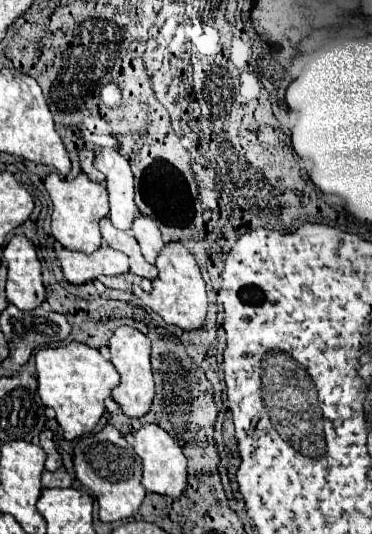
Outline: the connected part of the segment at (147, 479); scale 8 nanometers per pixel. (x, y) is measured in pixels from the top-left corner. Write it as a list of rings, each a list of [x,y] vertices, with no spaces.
[[[144,424],[134,434],[134,452],[142,458],[144,474],[142,474],[142,484],[148,492],[156,494],[166,494],[172,498],[178,498],[182,490],[186,488],[186,458],[182,454],[180,444],[158,424]]]

